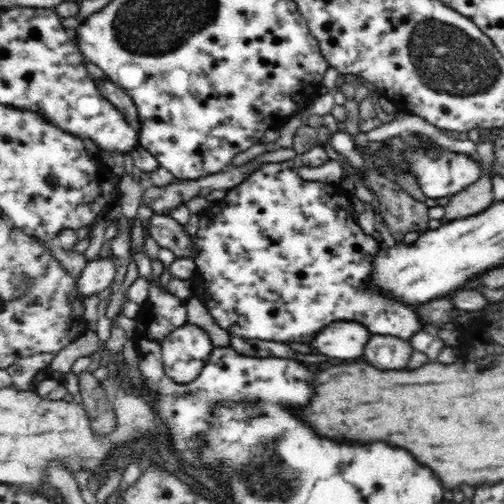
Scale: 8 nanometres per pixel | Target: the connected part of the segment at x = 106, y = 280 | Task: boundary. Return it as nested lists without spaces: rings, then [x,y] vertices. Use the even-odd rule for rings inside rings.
[[[110,255],[107,258],[96,258],[88,261],[84,270],[75,280],[77,291],[81,297],[90,297],[107,293],[114,280],[116,265]]]

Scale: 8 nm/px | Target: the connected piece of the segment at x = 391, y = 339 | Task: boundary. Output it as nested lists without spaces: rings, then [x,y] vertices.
[[[371,334],[368,344],[364,346],[364,358],[380,370],[404,368],[410,356],[412,346],[406,340],[400,340],[392,335]]]

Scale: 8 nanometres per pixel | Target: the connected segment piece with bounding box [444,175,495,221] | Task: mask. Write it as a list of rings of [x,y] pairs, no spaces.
[[[486,175],[467,187],[450,197],[445,206],[444,221],[478,215],[495,202],[492,181]]]

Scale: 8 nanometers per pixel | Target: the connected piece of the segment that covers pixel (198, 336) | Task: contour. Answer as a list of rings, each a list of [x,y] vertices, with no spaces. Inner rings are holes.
[[[187,323],[173,330],[161,348],[164,372],[176,382],[194,380],[209,359],[214,344],[210,337],[195,324]]]

